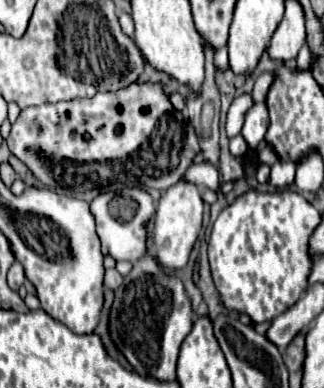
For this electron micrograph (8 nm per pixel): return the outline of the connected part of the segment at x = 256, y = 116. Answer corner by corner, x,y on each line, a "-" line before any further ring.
254,103
244,115
244,125
240,135
244,137
250,149
256,149
256,145
264,139
266,129
268,129
268,109
264,103

